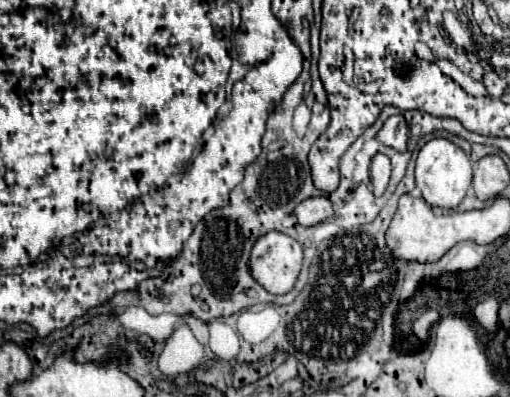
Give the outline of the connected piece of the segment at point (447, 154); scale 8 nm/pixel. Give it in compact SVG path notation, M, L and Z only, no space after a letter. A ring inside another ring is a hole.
M443 138L429 140L419 150L419 156L415 162L415 182L427 204L431 204L435 208L453 210L461 204L461 200L465 198L465 192L471 184L471 160L459 146L455 146L449 140L443 140Z

